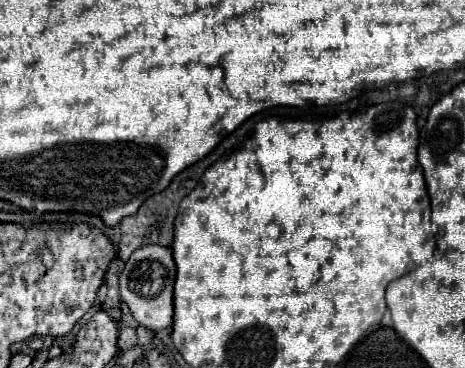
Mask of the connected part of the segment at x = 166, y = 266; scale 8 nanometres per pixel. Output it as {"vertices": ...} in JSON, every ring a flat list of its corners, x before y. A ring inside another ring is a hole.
{"vertices":[[146,244,132,252,124,270,120,272,120,298,126,302,126,306,132,312,132,318,138,324,150,330,162,330,172,326,174,276,176,276,176,266,174,266,170,248]]}

